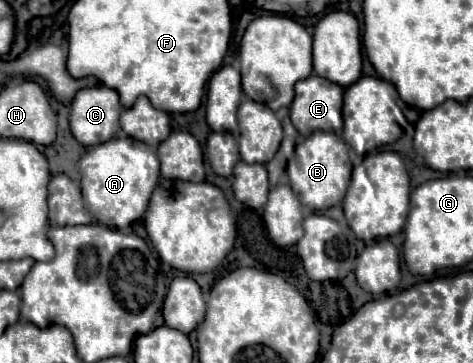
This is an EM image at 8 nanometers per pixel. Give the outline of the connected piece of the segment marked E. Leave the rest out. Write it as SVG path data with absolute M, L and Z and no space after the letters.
M309 76L295 84L291 122L301 136L315 130L341 132L343 88L321 76Z

